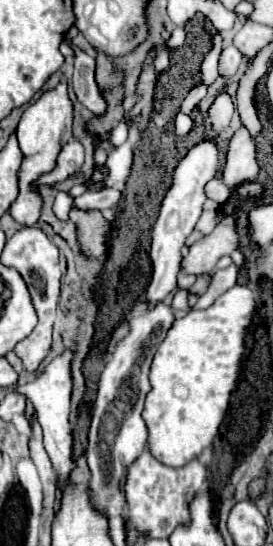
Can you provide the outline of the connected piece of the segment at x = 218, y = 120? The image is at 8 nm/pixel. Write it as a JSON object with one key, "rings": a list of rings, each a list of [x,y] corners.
{"rings":[[[226,93],[218,95],[214,105],[208,109],[208,115],[210,115],[210,123],[216,131],[224,129],[230,123],[232,115],[234,115],[234,99]]]}

